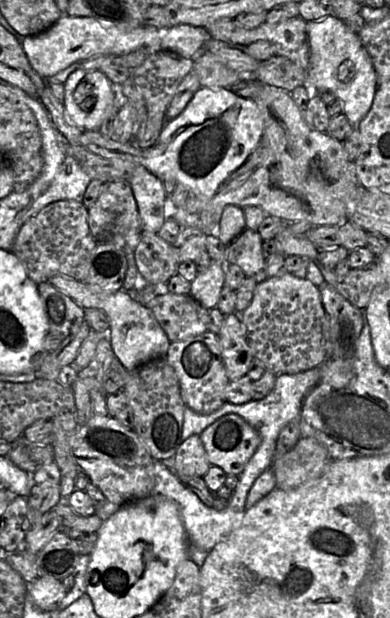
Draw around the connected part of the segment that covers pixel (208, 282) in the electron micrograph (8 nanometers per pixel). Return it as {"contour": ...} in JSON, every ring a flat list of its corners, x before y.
{"contour":[[212,261,209,268,198,273,191,283,190,296,201,306,210,310,217,306,226,276,226,264]]}

